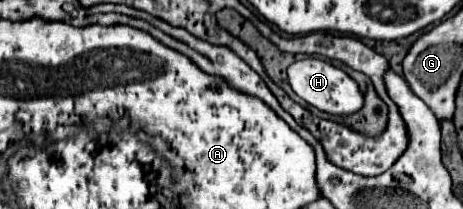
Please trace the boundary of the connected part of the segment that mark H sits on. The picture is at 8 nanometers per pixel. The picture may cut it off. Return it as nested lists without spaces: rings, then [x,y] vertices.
[[[304,58],[304,60],[296,60],[290,68],[288,68],[288,80],[292,90],[310,106],[326,112],[326,114],[334,114],[334,116],[350,116],[362,110],[364,106],[364,92],[360,90],[358,82],[352,80],[344,70],[332,66],[326,60],[320,58]]]

